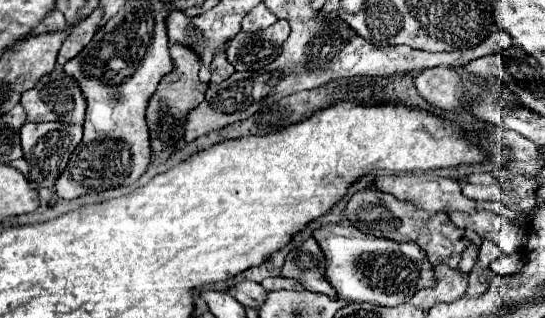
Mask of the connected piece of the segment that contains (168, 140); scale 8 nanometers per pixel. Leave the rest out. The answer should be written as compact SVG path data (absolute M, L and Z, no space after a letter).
M173 43L171 45L171 59L173 59L173 71L161 79L161 83L159 83L159 87L157 87L157 91L151 97L149 107L147 107L147 123L149 123L151 147L153 147L153 163L167 161L169 155L179 149L179 145L183 143L187 111L195 109L205 99L205 91L207 91L207 85L199 81L201 59L197 57L197 53L191 47Z

